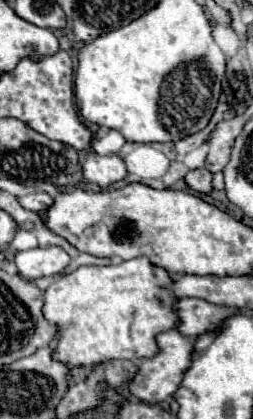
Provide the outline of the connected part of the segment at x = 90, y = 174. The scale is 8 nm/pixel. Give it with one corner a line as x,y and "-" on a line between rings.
90,151
86,157
86,163
82,165
82,173
86,181
96,183
100,187
108,187
126,177
126,165
118,155
102,157

